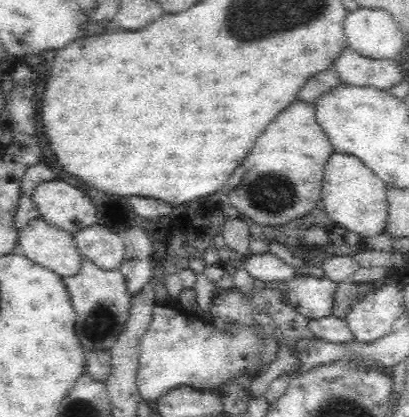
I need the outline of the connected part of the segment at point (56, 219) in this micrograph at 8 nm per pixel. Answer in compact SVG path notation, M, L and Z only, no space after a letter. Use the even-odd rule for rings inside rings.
M58 178L39 185L32 191L30 199L37 218L62 233L73 235L96 224L96 207L86 195L85 189L66 178Z

